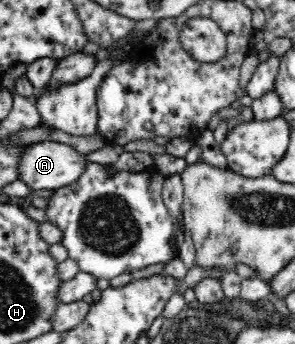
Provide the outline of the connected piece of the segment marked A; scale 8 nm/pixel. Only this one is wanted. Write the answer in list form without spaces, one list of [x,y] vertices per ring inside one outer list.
[[[38,142],[22,148],[20,160],[18,160],[18,178],[16,179],[24,182],[33,191],[54,191],[78,180],[78,176],[82,175],[87,163],[86,155],[82,155],[66,144]]]

